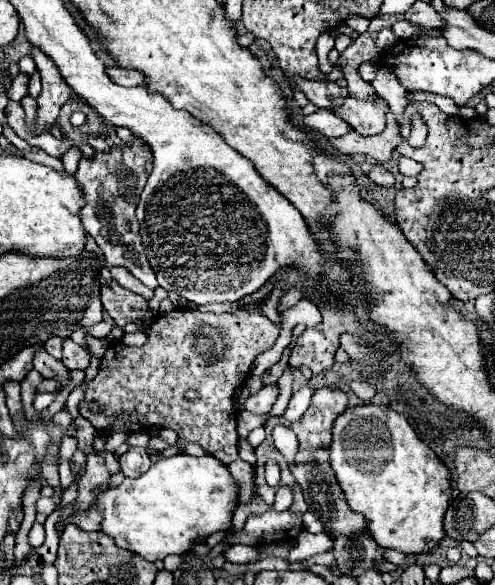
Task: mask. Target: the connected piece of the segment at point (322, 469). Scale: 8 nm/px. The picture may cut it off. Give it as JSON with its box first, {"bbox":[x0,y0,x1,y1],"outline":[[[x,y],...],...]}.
{"bbox":[291,446,367,538],"outline":[[[325,446],[323,450],[317,450],[317,456],[311,462],[303,462],[303,464],[295,464],[291,466],[291,474],[295,476],[297,484],[303,490],[305,502],[309,504],[309,510],[319,516],[325,522],[325,532],[329,532],[333,538],[343,534],[343,536],[351,536],[355,532],[363,532],[367,528],[367,522],[361,514],[355,514],[353,510],[349,510],[345,496],[339,488],[339,482],[335,478],[335,472],[331,470],[331,462],[329,462],[329,446]]]}

